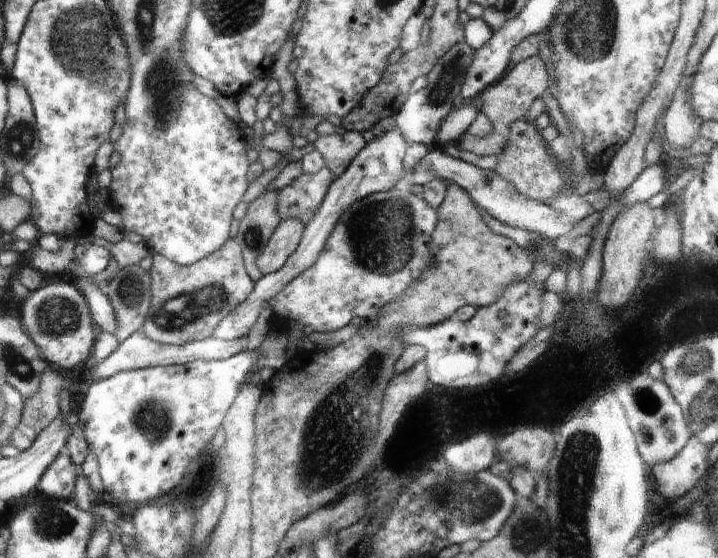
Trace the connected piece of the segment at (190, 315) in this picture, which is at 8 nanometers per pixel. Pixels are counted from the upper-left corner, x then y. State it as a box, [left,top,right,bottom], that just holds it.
[141,238,255,345]

